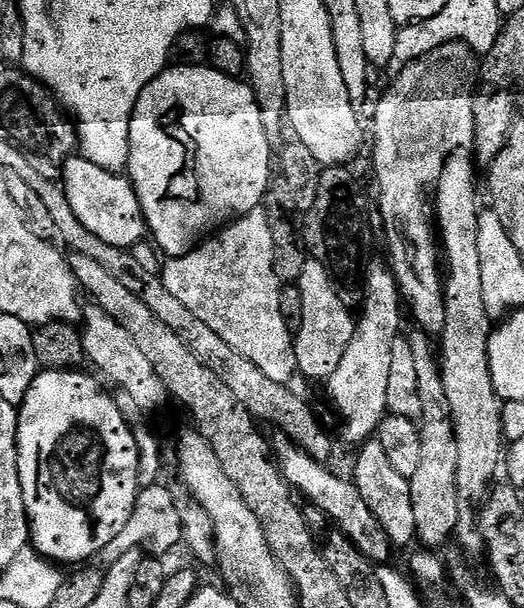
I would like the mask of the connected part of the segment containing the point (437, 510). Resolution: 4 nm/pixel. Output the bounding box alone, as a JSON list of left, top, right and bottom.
[407,331,461,549]

